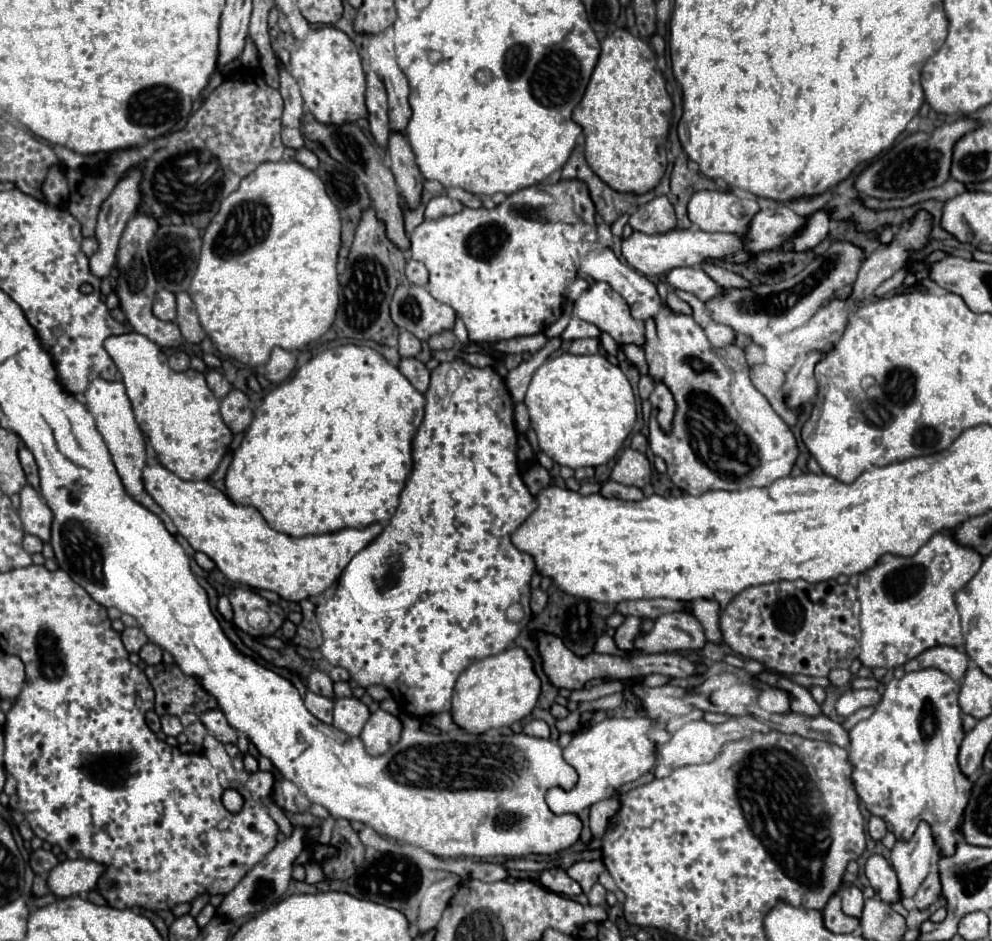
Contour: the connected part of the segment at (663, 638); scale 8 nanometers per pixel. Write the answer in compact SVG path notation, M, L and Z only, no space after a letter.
M687 612L663 614L655 620L653 630L633 640L635 650L643 654L675 652L675 650L699 650L705 644L703 626Z

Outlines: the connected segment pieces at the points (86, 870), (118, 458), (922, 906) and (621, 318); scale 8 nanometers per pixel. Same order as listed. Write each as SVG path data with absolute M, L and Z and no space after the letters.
M65 860L49 872L47 884L51 892L61 898L77 896L81 892L91 892L103 872L105 866L93 860Z
M93 378L89 382L89 388L85 390L85 404L89 406L89 412L91 416L95 418L95 424L97 424L97 430L101 432L111 456L113 456L113 462L117 466L117 472L127 488L127 492L137 498L145 508L149 508L151 512L159 514L159 518L163 520L165 528L169 532L175 532L175 526L171 522L171 518L149 498L149 494L143 490L143 482L141 482L141 470L145 466L145 442L143 442L143 434L135 422L135 416L133 416L133 410L131 410L131 402L125 394L125 384L121 380L103 380L103 378Z
M931 870L929 876L923 880L923 884L919 886L917 894L913 896L917 910L927 910L941 894L941 884L939 884L939 874L937 870Z
M591 280L589 288L573 302L573 316L593 322L603 332L611 334L617 344L643 344L645 328L641 320L631 318L627 302L607 282Z

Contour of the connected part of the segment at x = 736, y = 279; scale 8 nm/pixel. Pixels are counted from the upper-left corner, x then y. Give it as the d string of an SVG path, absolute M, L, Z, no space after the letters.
M703 262L701 268L703 268L721 288L747 288L747 286L749 286L749 282L747 282L743 276L739 276L739 274L735 274L735 272L729 272L729 270L721 268L721 266L715 266L715 264L711 264L711 262Z

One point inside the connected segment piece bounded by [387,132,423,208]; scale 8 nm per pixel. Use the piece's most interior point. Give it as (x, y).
(407, 175)

